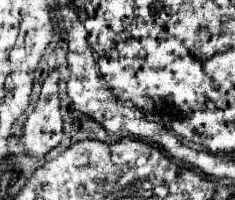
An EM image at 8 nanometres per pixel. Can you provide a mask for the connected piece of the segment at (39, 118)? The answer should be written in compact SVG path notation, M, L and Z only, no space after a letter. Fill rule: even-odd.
M51 72L41 88L39 102L35 110L29 114L21 144L27 148L27 156L43 158L49 150L53 150L63 136L63 120L59 112L59 74Z

